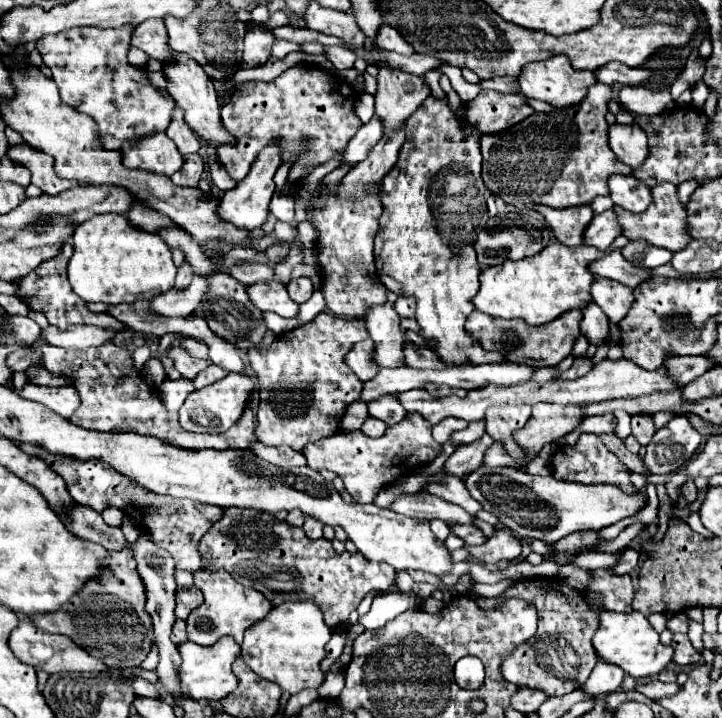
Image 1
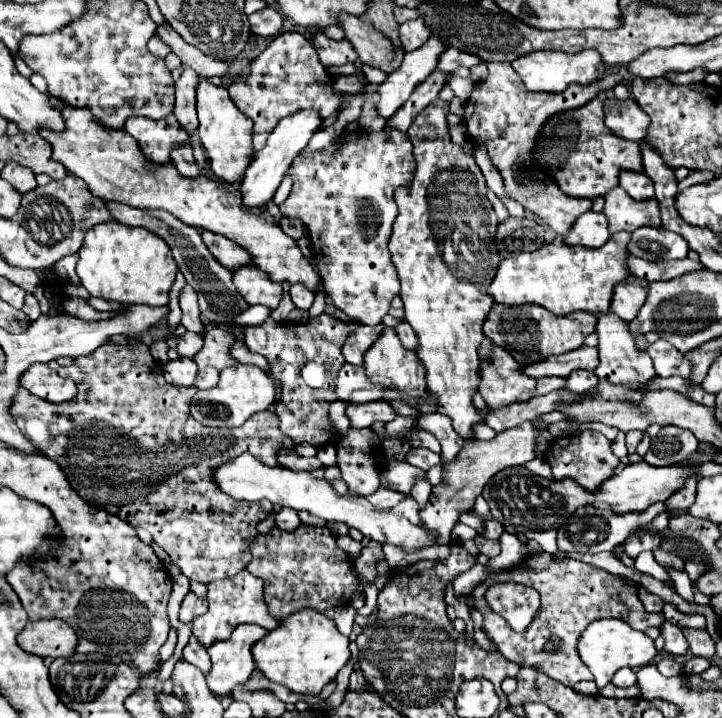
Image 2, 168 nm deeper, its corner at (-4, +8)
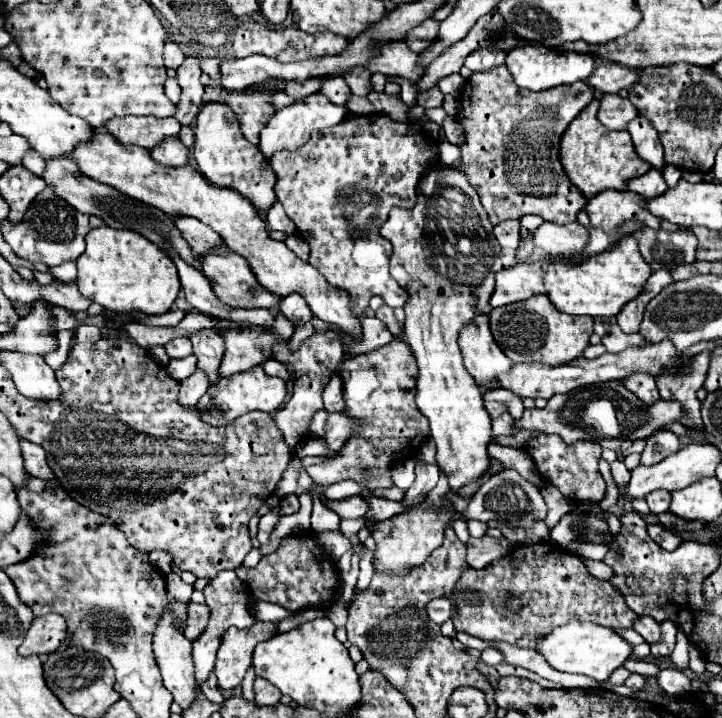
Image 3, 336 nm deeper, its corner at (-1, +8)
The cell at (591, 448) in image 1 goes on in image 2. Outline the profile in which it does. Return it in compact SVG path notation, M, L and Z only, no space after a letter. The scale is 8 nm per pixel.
M581 431L581 433L553 439L545 453L545 461L549 463L555 479L559 481L571 479L585 491L597 491L613 475L615 467L619 465L619 459L611 453L609 439L597 431Z

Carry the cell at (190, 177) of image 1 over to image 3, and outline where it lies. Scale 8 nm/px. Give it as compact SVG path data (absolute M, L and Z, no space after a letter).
M174 137L174 139L164 139L162 143L158 143L158 145L152 149L152 155L154 155L154 159L156 159L158 163L162 163L162 165L182 167L182 165L188 165L190 149L184 147L178 137Z

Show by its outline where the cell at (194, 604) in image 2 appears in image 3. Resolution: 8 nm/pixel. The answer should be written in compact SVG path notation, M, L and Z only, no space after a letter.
M190 601L190 607L188 607L188 619L186 619L186 629L184 629L184 635L194 641L206 627L208 623L208 605L198 605L198 603L192 603Z

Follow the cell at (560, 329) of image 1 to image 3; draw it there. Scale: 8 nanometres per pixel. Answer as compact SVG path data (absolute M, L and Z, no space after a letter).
M534 295L532 299L502 305L490 311L490 329L494 341L514 363L540 361L546 365L562 365L580 357L590 345L588 339L594 333L594 319L574 317L558 311L546 295Z

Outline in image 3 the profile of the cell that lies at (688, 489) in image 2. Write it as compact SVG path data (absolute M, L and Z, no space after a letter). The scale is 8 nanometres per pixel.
M652 491L652 493L646 495L646 503L648 503L648 507L654 515L660 515L660 513L668 511L670 499L672 499L672 495L668 491Z

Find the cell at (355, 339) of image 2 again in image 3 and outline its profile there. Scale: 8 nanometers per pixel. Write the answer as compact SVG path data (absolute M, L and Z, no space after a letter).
M364 317L362 319L362 335L358 339L352 339L352 345L348 347L346 355L356 357L360 353L370 353L388 341L392 341L392 333L386 329L386 325L376 317Z

